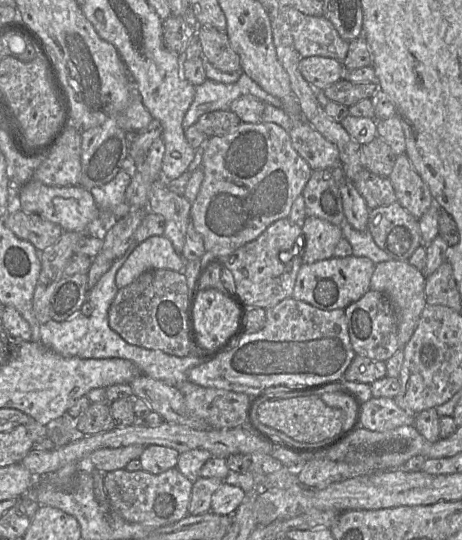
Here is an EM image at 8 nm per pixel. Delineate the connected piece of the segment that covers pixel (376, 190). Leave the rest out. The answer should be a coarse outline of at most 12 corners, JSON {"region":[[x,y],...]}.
{"region":[[363,168],[353,182],[370,210],[397,201],[388,177]]}

